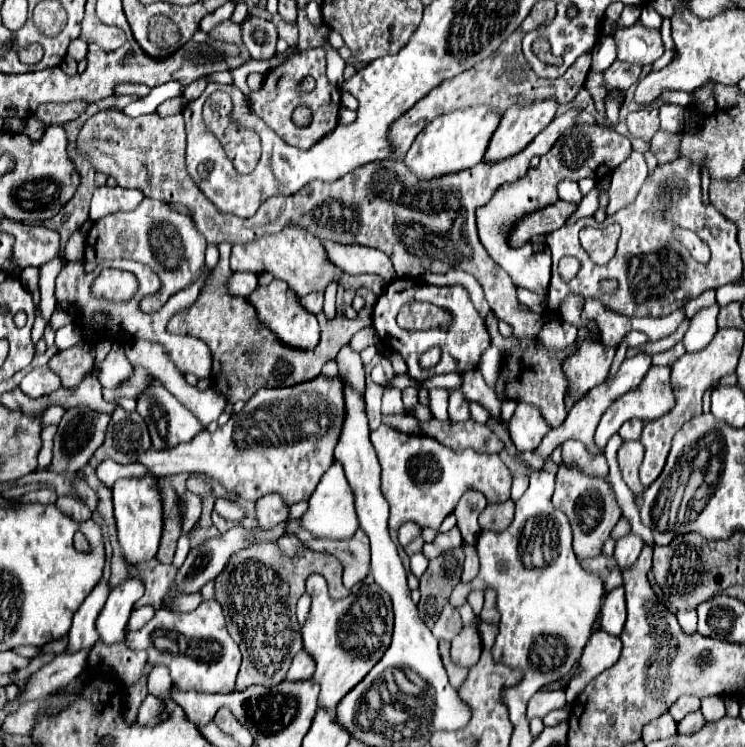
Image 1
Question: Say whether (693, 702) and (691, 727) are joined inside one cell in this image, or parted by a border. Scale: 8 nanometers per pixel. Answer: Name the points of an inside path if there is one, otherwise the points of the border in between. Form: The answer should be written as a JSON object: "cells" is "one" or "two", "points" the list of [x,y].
{"cells":"two","points":[[678,722],[681,722],[689,713],[697,712],[698,710],[700,710]]}

